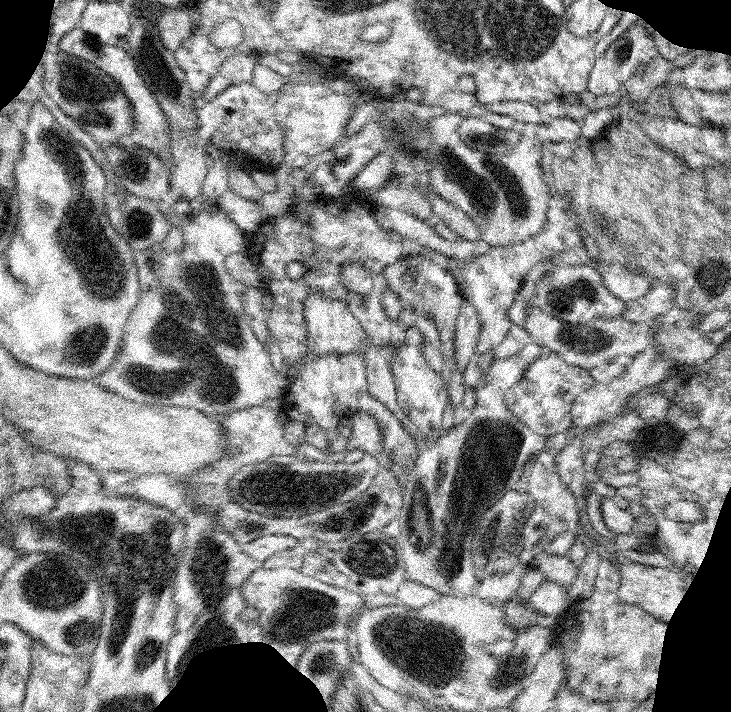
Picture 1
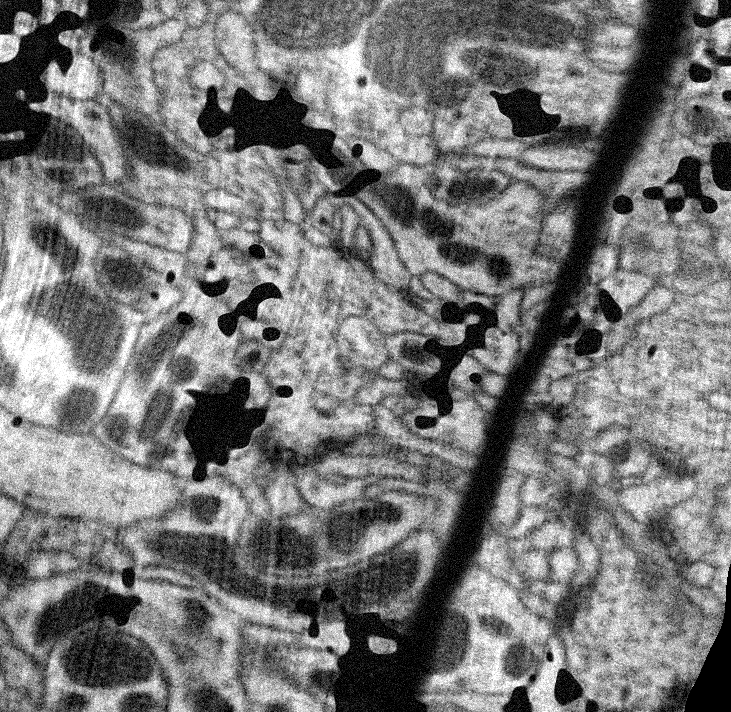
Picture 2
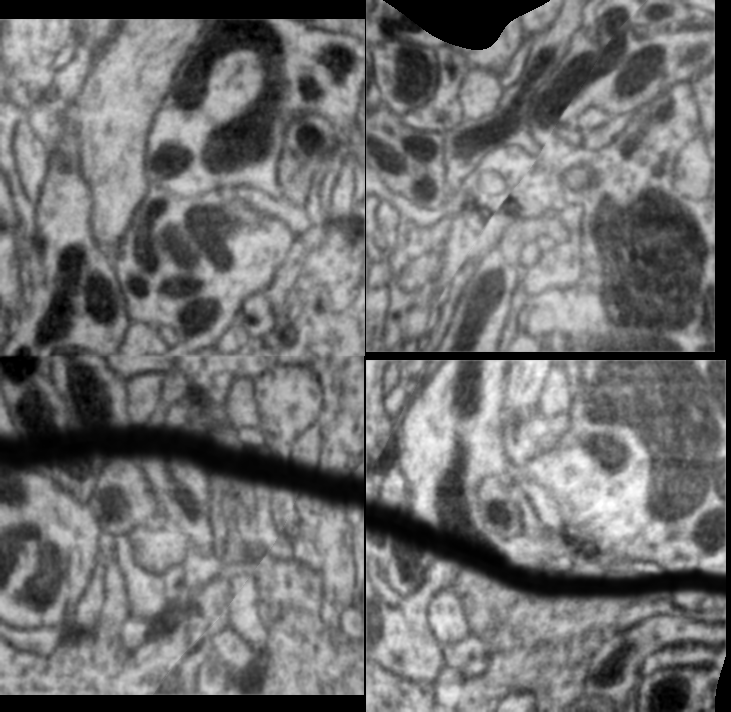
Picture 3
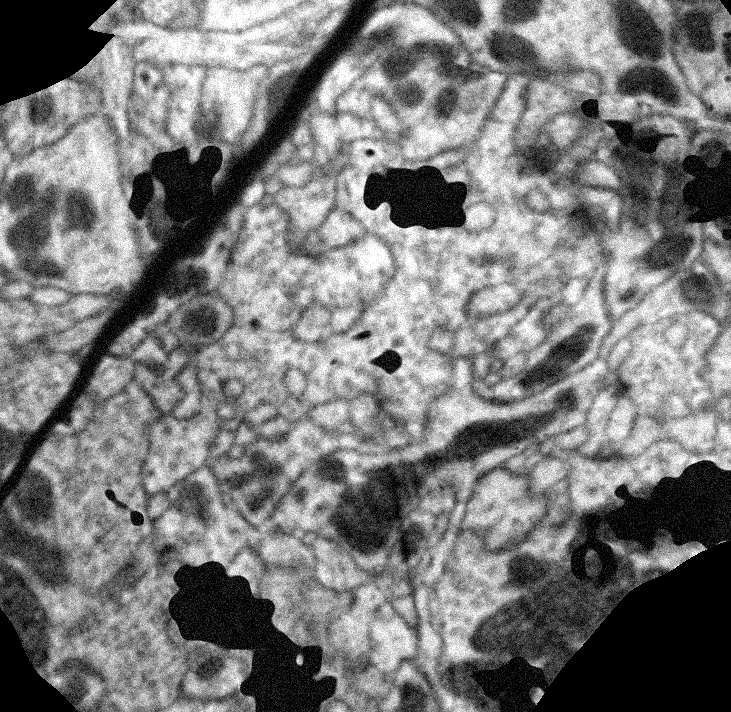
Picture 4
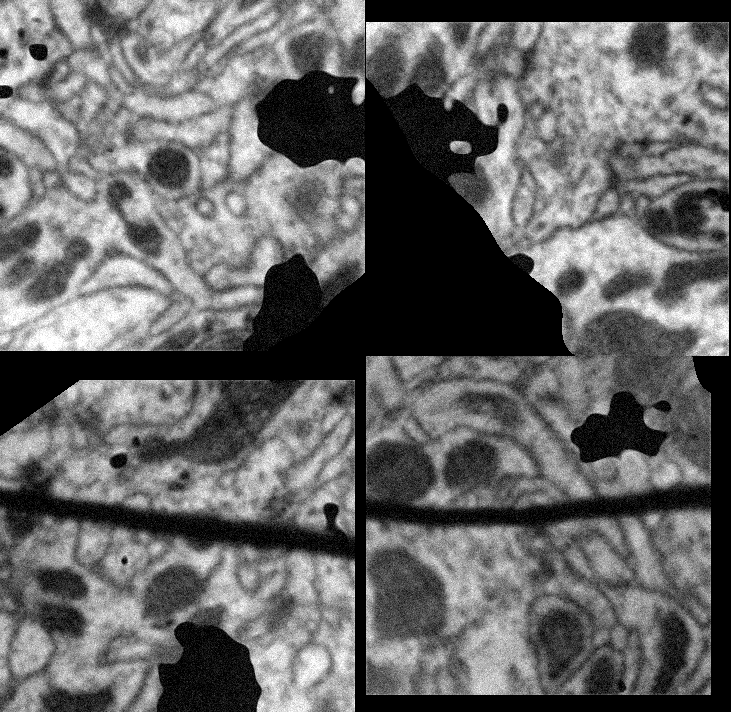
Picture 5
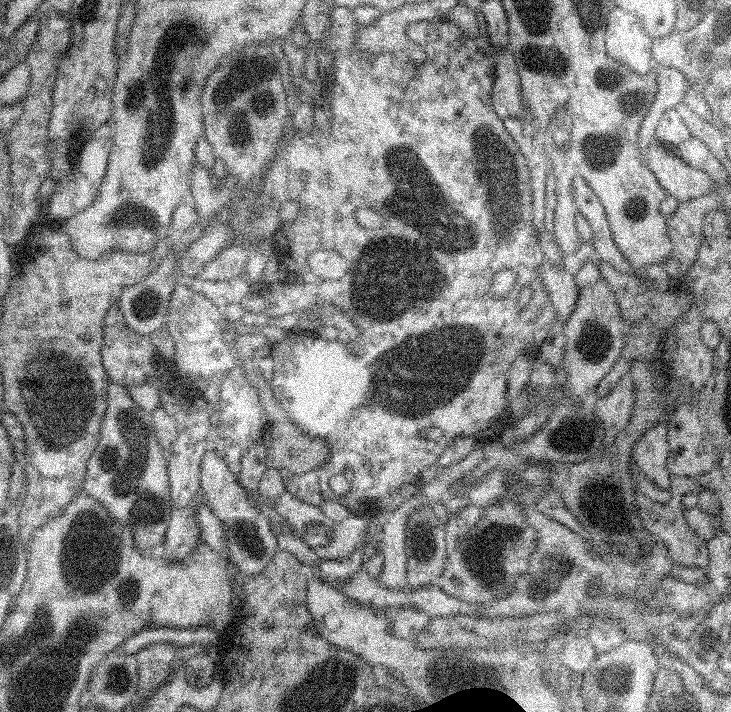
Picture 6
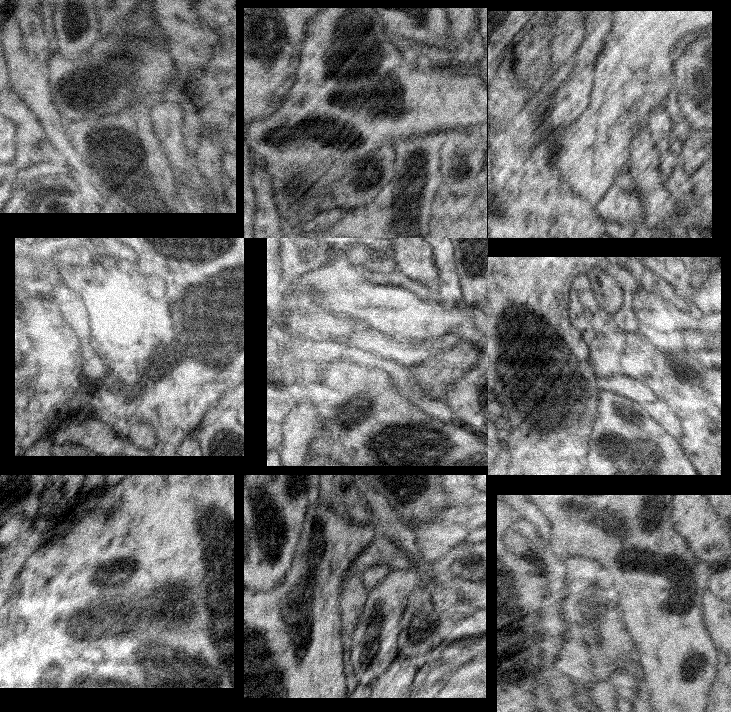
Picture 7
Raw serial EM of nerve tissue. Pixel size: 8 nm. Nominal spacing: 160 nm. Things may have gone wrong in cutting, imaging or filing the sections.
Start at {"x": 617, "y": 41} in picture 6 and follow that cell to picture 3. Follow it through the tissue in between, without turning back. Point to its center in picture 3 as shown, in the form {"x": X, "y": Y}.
{"x": 481, "y": 92}

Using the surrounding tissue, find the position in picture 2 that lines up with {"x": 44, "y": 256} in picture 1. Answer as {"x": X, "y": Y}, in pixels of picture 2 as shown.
{"x": 41, "y": 322}

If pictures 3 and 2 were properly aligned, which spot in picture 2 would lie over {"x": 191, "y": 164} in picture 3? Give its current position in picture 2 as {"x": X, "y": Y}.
{"x": 80, "y": 394}

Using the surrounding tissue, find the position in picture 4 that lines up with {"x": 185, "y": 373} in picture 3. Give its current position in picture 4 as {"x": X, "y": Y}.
{"x": 327, "y": 182}

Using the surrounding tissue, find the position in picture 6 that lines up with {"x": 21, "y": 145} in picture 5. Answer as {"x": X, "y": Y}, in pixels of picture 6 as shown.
{"x": 251, "y": 190}

